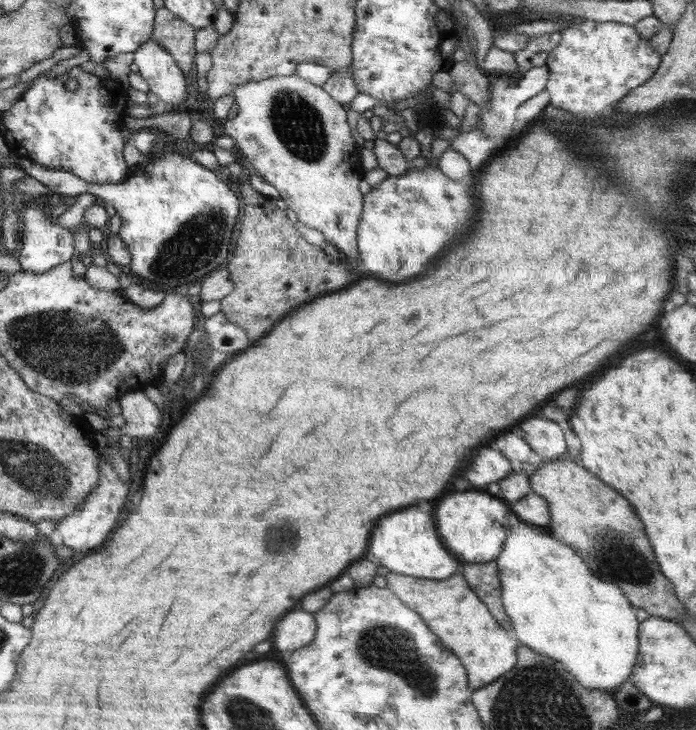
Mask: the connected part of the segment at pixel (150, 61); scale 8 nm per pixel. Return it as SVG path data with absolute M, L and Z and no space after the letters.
M152 39L133 54L133 63L148 82L149 92L157 95L161 102L175 105L177 111L182 111L188 98L188 86L186 76L182 74L172 54Z

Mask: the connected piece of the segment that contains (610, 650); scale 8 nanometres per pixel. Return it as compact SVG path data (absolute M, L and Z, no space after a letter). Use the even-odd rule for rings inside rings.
M521 521L509 529L504 548L495 561L501 577L502 604L514 624L510 631L523 646L560 662L578 684L590 690L616 692L629 680L640 656L641 622L636 619L638 608L630 603L620 586L597 576L578 550L557 540L548 528Z

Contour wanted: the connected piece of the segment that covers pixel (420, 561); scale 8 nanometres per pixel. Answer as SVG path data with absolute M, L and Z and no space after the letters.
M418 506L382 516L382 524L374 528L374 540L370 540L370 554L377 565L398 575L429 580L450 579L459 574L460 562L444 548L436 526L434 518Z

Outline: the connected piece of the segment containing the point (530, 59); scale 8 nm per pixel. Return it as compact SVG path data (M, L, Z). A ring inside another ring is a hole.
M550 32L549 34L530 38L526 47L514 52L514 57L516 63L520 65L520 70L524 71L534 67L544 69L550 52L560 42L560 32Z

